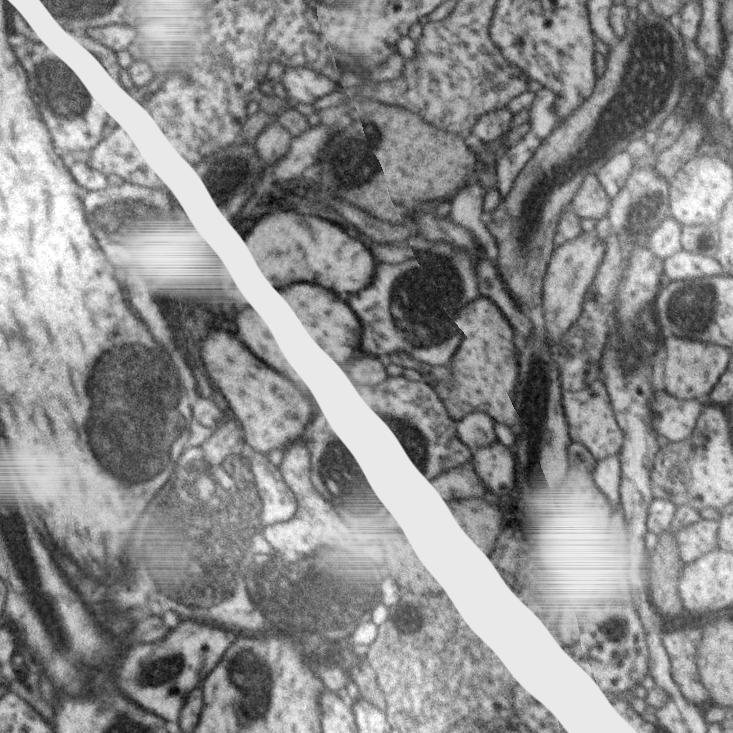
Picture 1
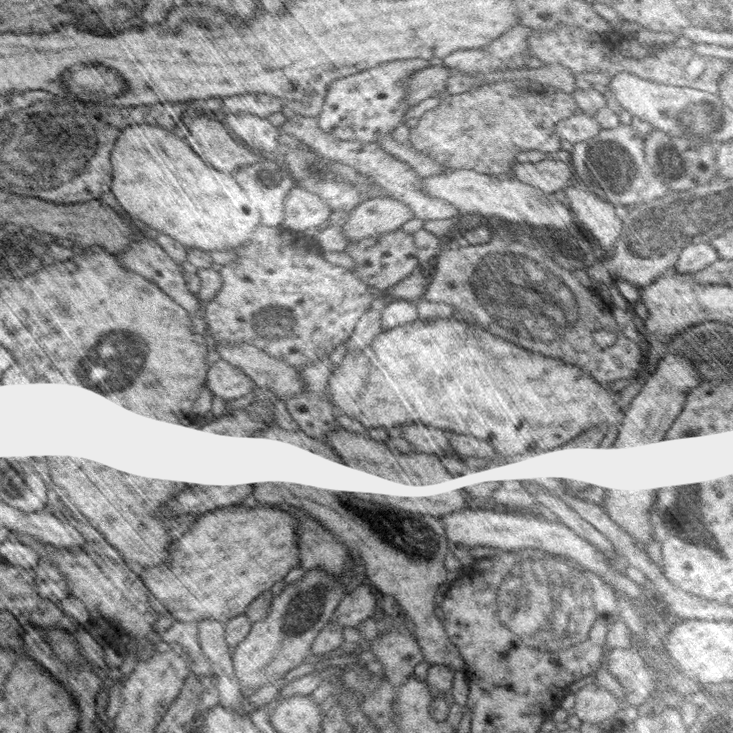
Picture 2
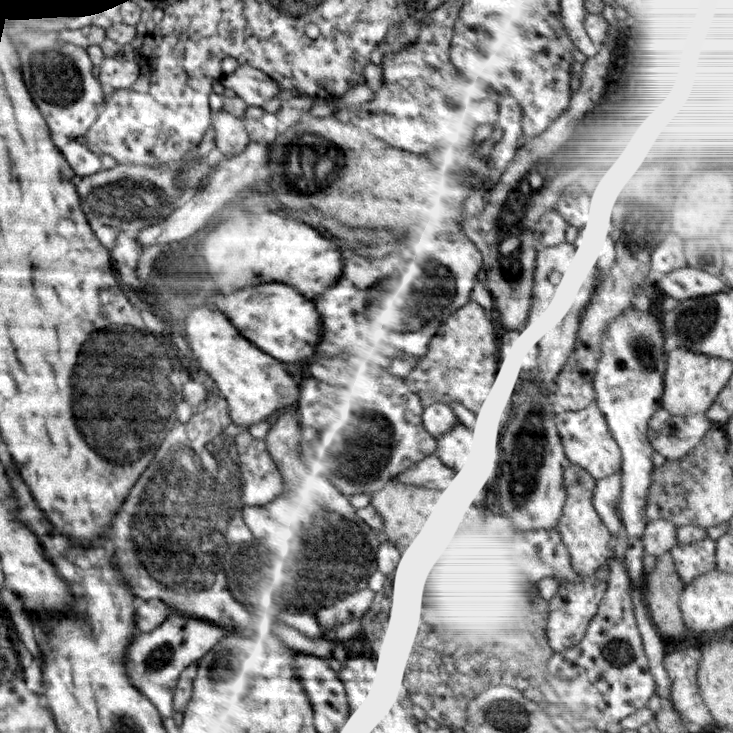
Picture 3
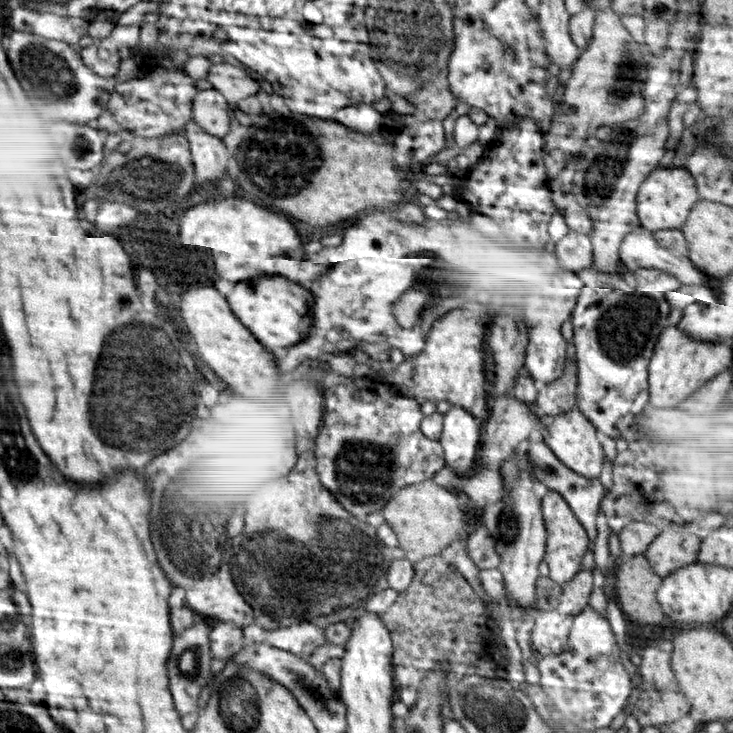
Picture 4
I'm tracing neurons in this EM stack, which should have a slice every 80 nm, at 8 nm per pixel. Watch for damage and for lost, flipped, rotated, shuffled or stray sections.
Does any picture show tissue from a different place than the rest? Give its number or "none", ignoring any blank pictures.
2

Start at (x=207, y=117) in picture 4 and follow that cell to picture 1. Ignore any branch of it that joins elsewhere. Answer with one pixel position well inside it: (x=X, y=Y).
(x=273, y=144)

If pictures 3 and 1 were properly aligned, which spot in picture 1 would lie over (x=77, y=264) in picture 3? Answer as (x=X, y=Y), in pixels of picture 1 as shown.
(x=84, y=278)

